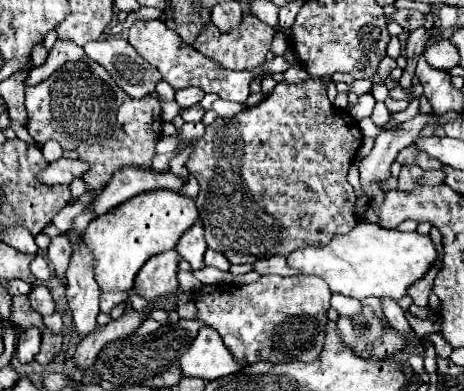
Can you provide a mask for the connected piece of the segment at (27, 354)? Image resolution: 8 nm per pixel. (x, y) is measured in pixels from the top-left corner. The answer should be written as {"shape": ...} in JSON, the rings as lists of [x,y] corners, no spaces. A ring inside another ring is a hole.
{"shape":[[[30,327],[18,337],[18,353],[16,353],[16,357],[18,357],[20,363],[30,363],[38,351],[40,351],[40,329]]]}

